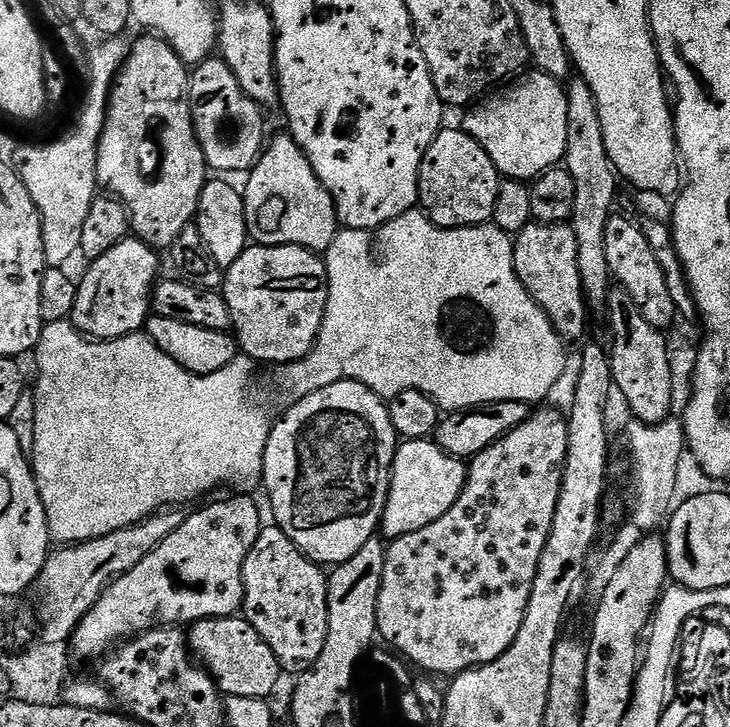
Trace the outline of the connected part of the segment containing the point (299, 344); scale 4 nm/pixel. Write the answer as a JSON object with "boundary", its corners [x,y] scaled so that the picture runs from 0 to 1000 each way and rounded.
{"boundary":[[[401,336],[341,338],[307,377],[304,400],[310,421],[315,421],[316,455],[323,464],[327,483],[347,498],[382,503],[412,495],[427,477],[441,448],[441,437],[449,414],[449,367],[434,348],[423,341],[410,341]]]}

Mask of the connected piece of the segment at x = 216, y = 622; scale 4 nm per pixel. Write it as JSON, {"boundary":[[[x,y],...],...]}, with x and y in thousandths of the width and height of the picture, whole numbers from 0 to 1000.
{"boundary":[[[295,847],[292,853],[270,853],[255,869],[262,901],[290,928],[308,959],[367,963],[384,941],[386,920],[375,894],[364,889],[364,878],[342,861],[342,856],[322,847]]]}

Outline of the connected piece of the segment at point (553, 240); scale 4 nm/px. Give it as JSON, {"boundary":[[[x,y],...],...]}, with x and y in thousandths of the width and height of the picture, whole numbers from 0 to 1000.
{"boundary":[[[782,307],[723,308],[705,320],[701,343],[704,371],[715,393],[721,393],[726,410],[742,421],[768,468],[799,469],[800,455],[805,451],[808,420],[800,410],[797,382],[792,377],[792,327],[786,327]]]}

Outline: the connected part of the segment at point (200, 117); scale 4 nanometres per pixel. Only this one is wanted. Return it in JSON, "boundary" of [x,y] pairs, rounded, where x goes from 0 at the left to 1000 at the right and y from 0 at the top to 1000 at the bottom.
{"boundary":[[[286,80],[278,83],[277,87],[267,89],[262,95],[260,109],[258,111],[258,144],[263,153],[263,172],[268,180],[268,188],[271,195],[277,201],[277,212],[282,217],[286,232],[296,239],[312,239],[307,237],[330,237],[330,239],[338,239],[345,235],[351,228],[352,220],[356,219],[358,209],[364,202],[364,186],[362,187],[362,160],[359,155],[358,144],[352,143],[351,139],[340,133],[338,129],[332,124],[332,118],[326,113],[326,107],[321,107],[321,96],[315,96],[315,91],[304,80]]]}

